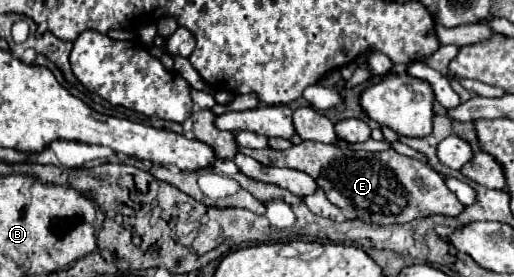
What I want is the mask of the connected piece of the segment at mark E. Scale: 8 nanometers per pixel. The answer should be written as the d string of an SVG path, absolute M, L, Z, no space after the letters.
M301 142L289 150L251 150L239 148L241 154L255 158L265 166L281 166L307 172L325 190L327 198L339 206L347 216L361 218L369 224L407 224L427 216L459 216L465 206L445 186L443 176L421 160L401 156L395 150L365 152L365 150L341 150L323 142Z

